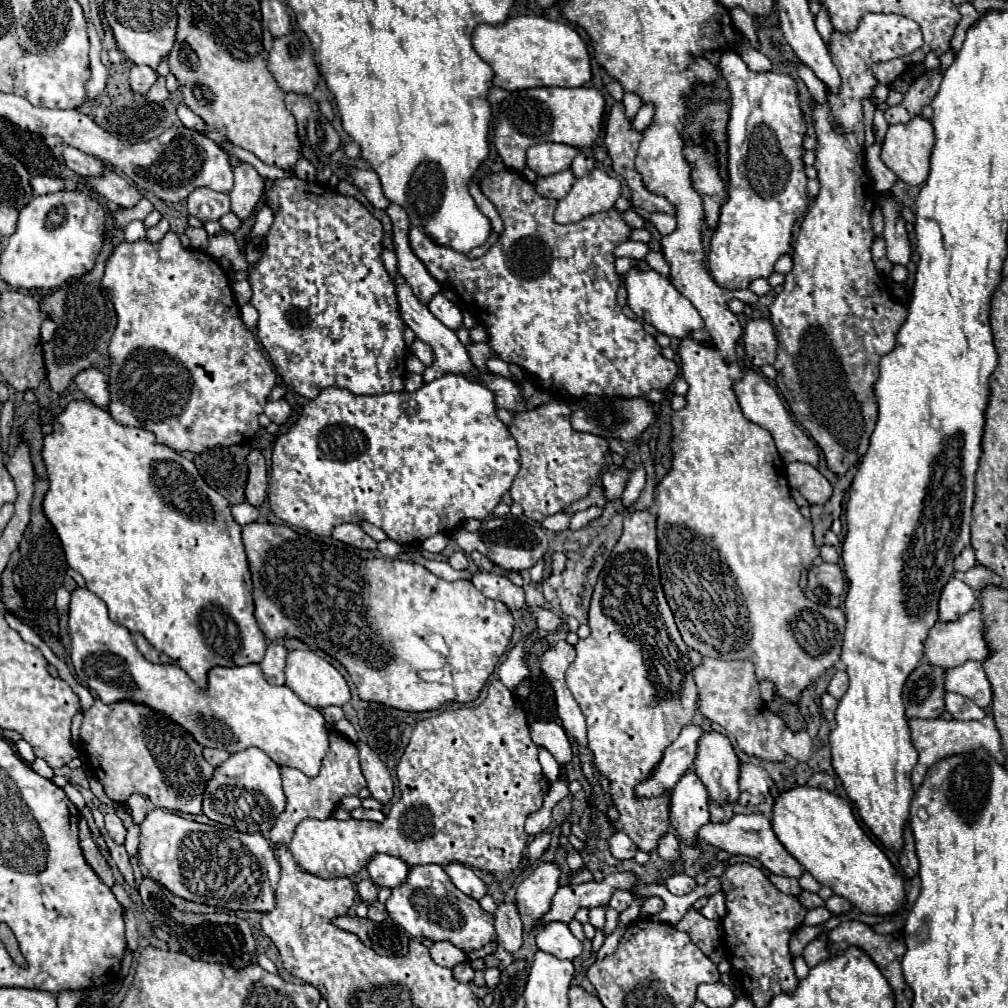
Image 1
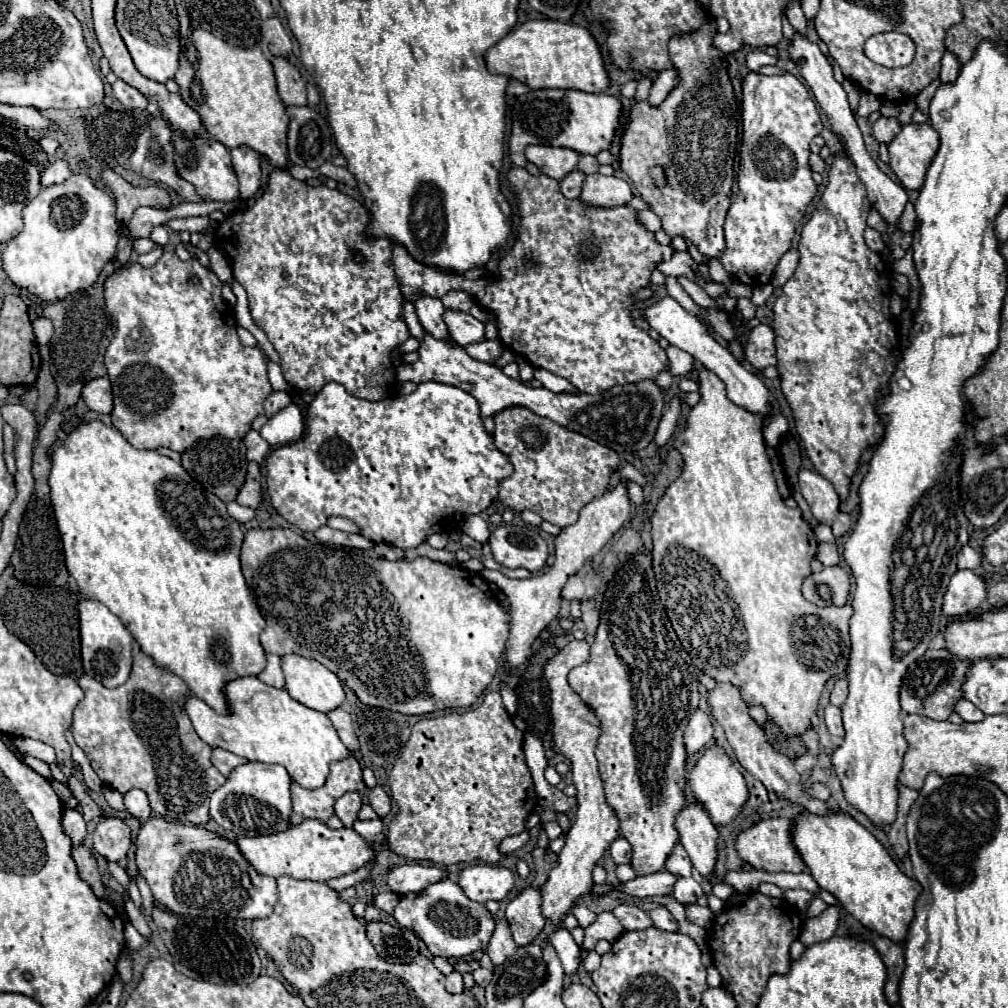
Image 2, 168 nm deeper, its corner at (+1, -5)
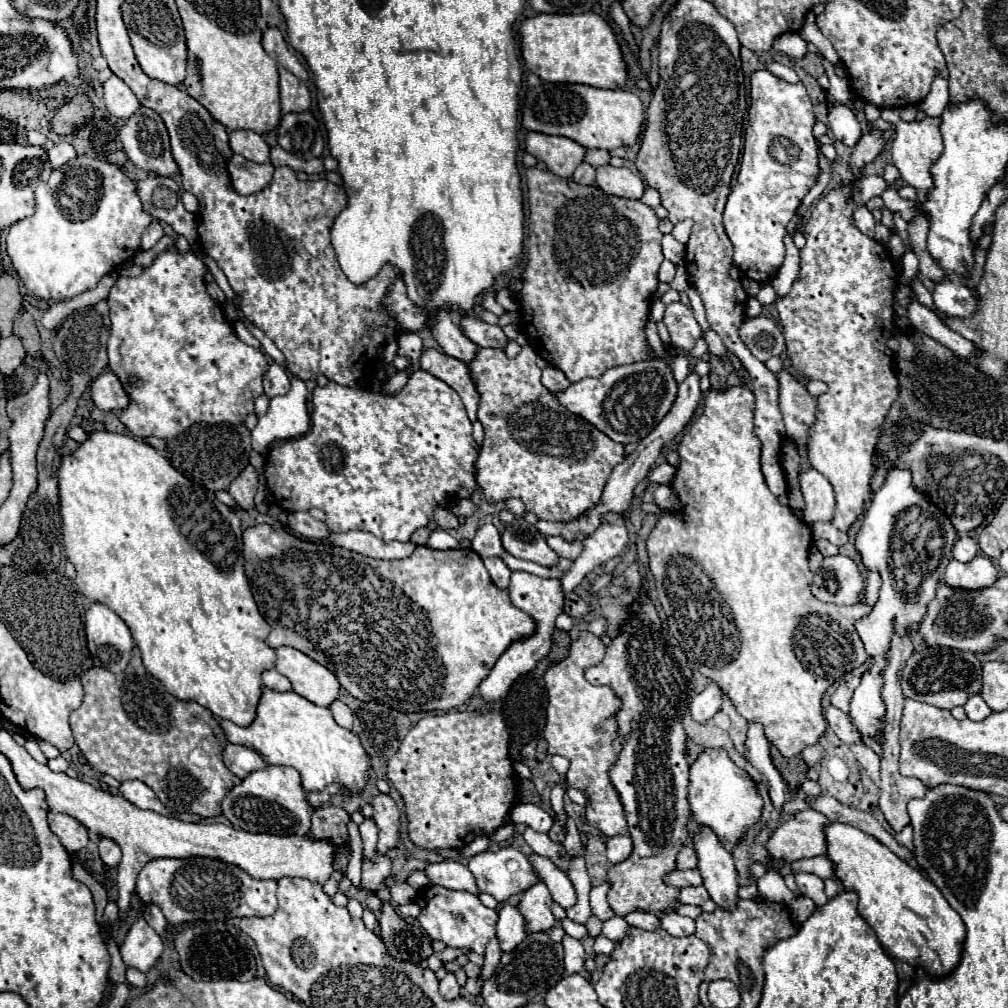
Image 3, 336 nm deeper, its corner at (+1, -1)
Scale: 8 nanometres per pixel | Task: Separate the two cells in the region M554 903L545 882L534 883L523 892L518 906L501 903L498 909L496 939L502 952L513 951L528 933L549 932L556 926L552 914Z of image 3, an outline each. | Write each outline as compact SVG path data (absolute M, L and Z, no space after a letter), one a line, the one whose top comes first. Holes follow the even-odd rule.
M545 882L534 883L523 892L518 908L520 914L527 919L528 933L549 932L556 926L557 922L551 909L553 903L553 896Z
M501 903L498 914L496 939L502 952L513 951L528 935L527 919L520 914L518 906L506 903Z

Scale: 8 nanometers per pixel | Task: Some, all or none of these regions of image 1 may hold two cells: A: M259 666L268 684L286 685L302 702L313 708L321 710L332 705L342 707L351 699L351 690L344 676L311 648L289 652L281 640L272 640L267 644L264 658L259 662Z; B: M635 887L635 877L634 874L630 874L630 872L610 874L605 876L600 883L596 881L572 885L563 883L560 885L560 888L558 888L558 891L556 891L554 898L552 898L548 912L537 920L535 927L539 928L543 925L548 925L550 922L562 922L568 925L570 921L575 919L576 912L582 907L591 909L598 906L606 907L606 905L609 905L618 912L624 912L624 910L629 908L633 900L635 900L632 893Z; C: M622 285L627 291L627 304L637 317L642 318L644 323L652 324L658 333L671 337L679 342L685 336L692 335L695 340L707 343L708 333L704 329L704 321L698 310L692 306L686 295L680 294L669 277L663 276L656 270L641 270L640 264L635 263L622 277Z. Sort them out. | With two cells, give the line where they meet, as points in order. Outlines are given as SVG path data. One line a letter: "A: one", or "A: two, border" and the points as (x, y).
A: two, border (289, 652), (284, 666), (285, 684)
B: two, border (631, 892), (628, 889), (615, 889), (608, 898), (608, 904)
C: one

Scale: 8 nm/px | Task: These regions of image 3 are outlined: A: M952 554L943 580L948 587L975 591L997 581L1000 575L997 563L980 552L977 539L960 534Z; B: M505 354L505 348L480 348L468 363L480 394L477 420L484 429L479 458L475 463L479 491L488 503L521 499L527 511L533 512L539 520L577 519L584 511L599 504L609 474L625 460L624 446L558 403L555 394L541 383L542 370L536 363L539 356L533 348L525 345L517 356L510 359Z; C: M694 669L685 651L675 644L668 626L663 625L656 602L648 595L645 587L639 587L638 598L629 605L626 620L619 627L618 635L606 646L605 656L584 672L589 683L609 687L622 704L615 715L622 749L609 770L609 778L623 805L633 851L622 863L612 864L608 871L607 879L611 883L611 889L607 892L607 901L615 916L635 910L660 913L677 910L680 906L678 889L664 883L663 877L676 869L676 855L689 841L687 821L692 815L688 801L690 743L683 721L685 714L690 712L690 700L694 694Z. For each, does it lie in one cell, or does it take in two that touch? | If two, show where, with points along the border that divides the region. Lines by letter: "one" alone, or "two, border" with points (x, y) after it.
A: two, border (981, 553), (976, 554), (966, 562), (953, 558)
B: one
C: one

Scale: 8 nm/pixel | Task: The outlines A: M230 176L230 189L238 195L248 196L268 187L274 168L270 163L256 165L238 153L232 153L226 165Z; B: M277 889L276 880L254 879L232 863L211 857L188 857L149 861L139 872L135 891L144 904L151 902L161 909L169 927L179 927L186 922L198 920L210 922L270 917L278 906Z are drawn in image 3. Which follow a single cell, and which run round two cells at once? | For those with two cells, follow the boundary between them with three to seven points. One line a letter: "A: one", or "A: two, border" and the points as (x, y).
A: one
B: one

